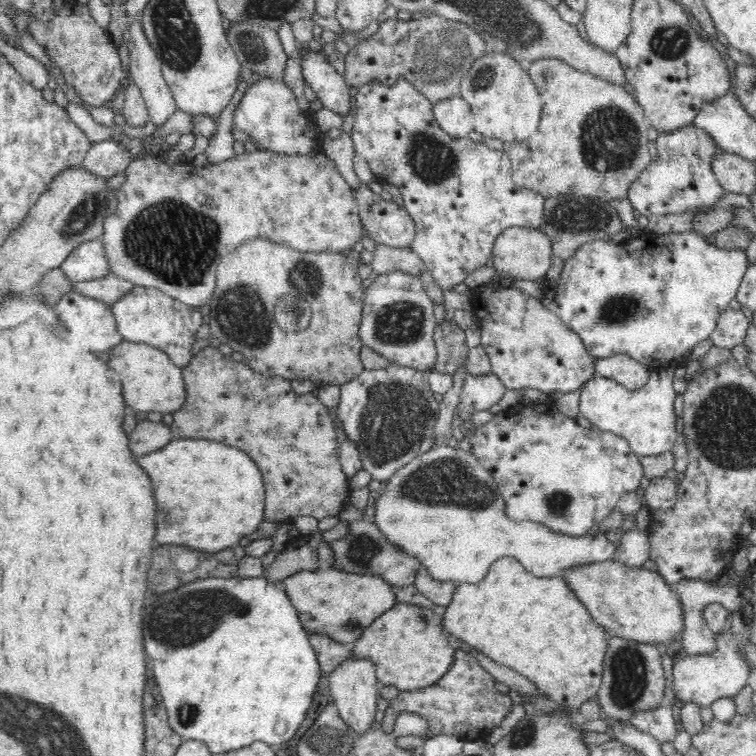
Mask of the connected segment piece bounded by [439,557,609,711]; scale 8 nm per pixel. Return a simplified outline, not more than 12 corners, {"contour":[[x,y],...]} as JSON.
{"contour":[[500,557],[443,632],[576,711],[608,632],[562,576]]}

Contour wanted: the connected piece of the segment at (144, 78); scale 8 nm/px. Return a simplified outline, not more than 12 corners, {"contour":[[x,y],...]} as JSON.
{"contour":[[136,16],[129,25],[132,83],[162,126],[177,105]]}

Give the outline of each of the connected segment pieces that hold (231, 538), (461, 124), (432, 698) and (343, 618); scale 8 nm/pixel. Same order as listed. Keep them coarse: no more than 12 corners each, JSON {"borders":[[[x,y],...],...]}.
{"borders":[[[174,439],[136,458],[154,542],[216,553],[258,530],[246,453]],[[460,96],[436,102],[439,128],[454,138],[474,131],[474,113]],[[458,648],[434,684],[388,700],[401,713],[426,720],[424,738],[487,734],[512,700]],[[325,567],[281,586],[309,635],[355,643],[397,602],[382,578]]]}

